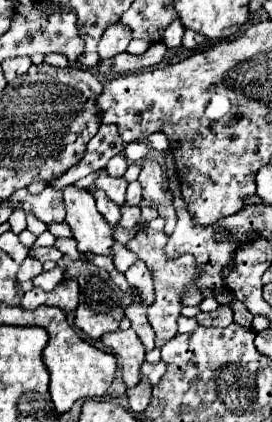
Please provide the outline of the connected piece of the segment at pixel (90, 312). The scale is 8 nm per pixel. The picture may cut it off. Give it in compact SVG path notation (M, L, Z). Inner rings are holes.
M66 255L62 259L58 259L58 265L66 271L66 279L74 279L80 285L80 305L78 305L76 317L74 317L76 327L80 331L84 331L90 339L100 339L104 333L116 331L120 325L120 319L124 317L124 311L120 307L122 291L114 285L108 271L100 269L92 263L86 263L86 261L74 261Z

